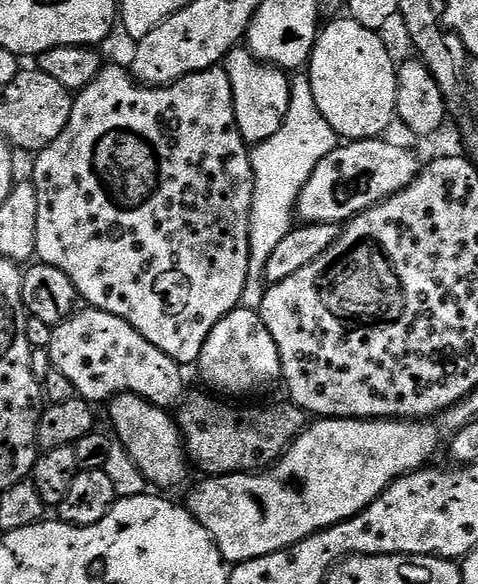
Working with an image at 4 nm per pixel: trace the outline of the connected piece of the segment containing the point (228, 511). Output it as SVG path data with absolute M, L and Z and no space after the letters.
M319 418L314 422L308 423L307 427L303 429L303 433L266 470L230 472L228 476L208 475L206 478L203 478L203 481L188 494L185 507L188 512L192 512L195 515L197 522L201 522L201 526L205 526L205 530L209 530L213 542L219 548L220 554L223 555L224 561L228 565L244 564L247 560L261 558L265 554L273 554L286 548L292 548L297 542L301 542L305 538L312 536L314 532L324 532L326 528L332 528L334 524L340 524L349 518L353 518L361 510L365 510L370 506L399 476L403 476L407 472L417 472L420 468L424 467L430 461L427 459L438 448L439 428L435 425L435 422L427 418L417 420L341 420L338 418Z

